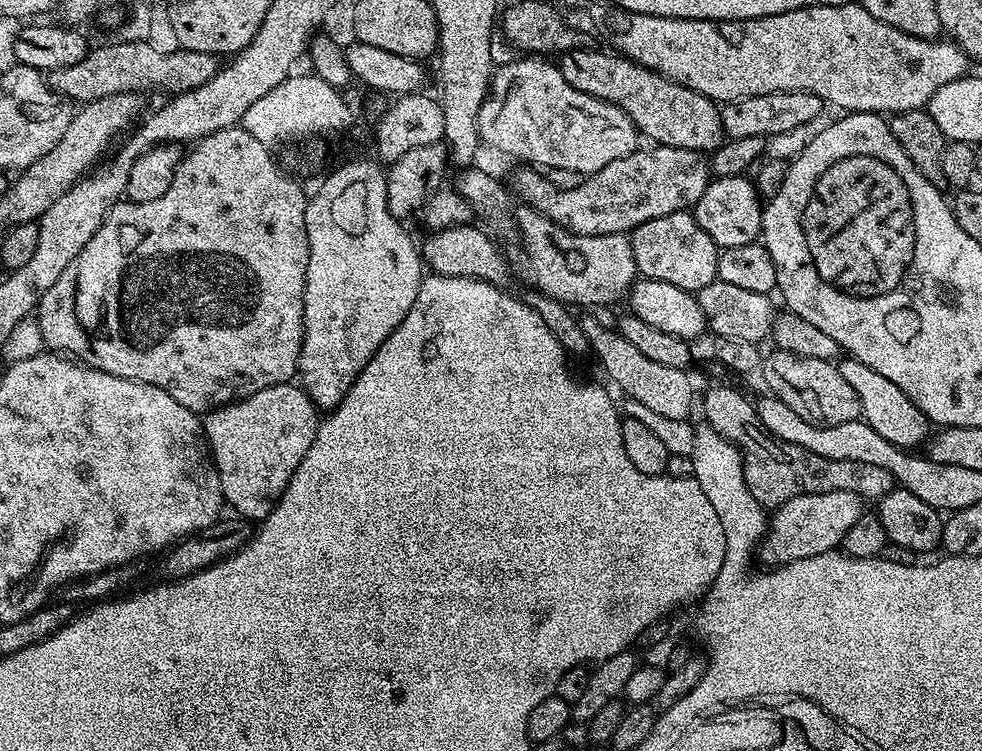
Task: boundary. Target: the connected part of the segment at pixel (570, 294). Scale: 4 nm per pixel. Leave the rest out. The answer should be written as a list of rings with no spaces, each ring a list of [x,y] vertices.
[[[531,206],[520,212],[528,284],[567,306],[623,301],[638,279],[631,239],[625,233],[583,236],[556,224]]]

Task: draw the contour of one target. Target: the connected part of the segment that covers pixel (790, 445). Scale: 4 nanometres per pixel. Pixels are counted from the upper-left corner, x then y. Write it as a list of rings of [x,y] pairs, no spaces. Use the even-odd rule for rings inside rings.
[[[736,388],[710,389],[704,396],[704,416],[708,419],[705,420],[707,427],[713,428],[722,434],[722,438],[740,449],[746,486],[765,509],[775,510],[790,498],[798,498],[801,492],[814,494],[846,490],[860,497],[861,501],[879,502],[893,490],[894,481],[890,470],[882,466],[870,466],[870,462],[822,458],[822,454],[810,454],[810,450],[794,446],[794,442],[772,436],[762,426],[755,403],[751,399],[748,401]]]

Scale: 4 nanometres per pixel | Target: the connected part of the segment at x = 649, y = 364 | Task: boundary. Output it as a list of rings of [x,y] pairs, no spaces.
[[[588,314],[580,319],[580,326],[590,342],[591,353],[597,356],[607,376],[624,392],[629,399],[641,402],[642,406],[665,415],[666,418],[685,420],[692,408],[692,380],[685,369],[665,366],[651,361],[646,354],[640,353],[613,327],[602,324],[596,317]]]

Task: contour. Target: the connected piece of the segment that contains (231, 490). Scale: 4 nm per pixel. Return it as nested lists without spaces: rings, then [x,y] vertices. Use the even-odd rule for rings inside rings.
[[[292,382],[266,387],[265,390],[246,396],[242,400],[213,409],[203,417],[205,439],[219,471],[225,503],[230,508],[233,507],[239,517],[250,522],[259,522],[272,513],[286,486],[289,485],[294,470],[308,453],[319,421],[319,409],[306,395],[303,387]]]

